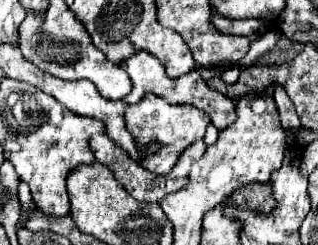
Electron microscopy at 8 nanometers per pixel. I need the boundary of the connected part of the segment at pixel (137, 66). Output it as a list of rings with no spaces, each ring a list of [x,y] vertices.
[[[138,52],[138,54],[134,54],[132,58],[128,58],[128,74],[130,74],[132,82],[134,82],[134,88],[132,88],[131,92],[125,98],[125,101],[130,105],[136,104],[138,100],[142,100],[144,94],[152,92],[152,94],[156,94],[156,96],[162,96],[162,98],[168,100],[170,104],[190,104],[190,106],[198,106],[200,110],[206,110],[206,114],[210,116],[212,124],[214,124],[218,130],[228,128],[228,126],[236,120],[234,102],[232,102],[228,96],[224,96],[224,94],[220,94],[220,92],[216,92],[216,90],[210,90],[210,88],[206,86],[206,82],[202,80],[202,76],[200,76],[196,70],[192,70],[192,72],[186,74],[186,76],[180,76],[180,78],[172,80],[172,78],[166,76],[164,66],[162,66],[162,62],[160,62],[158,58],[154,58],[154,56],[148,54],[148,52]]]

